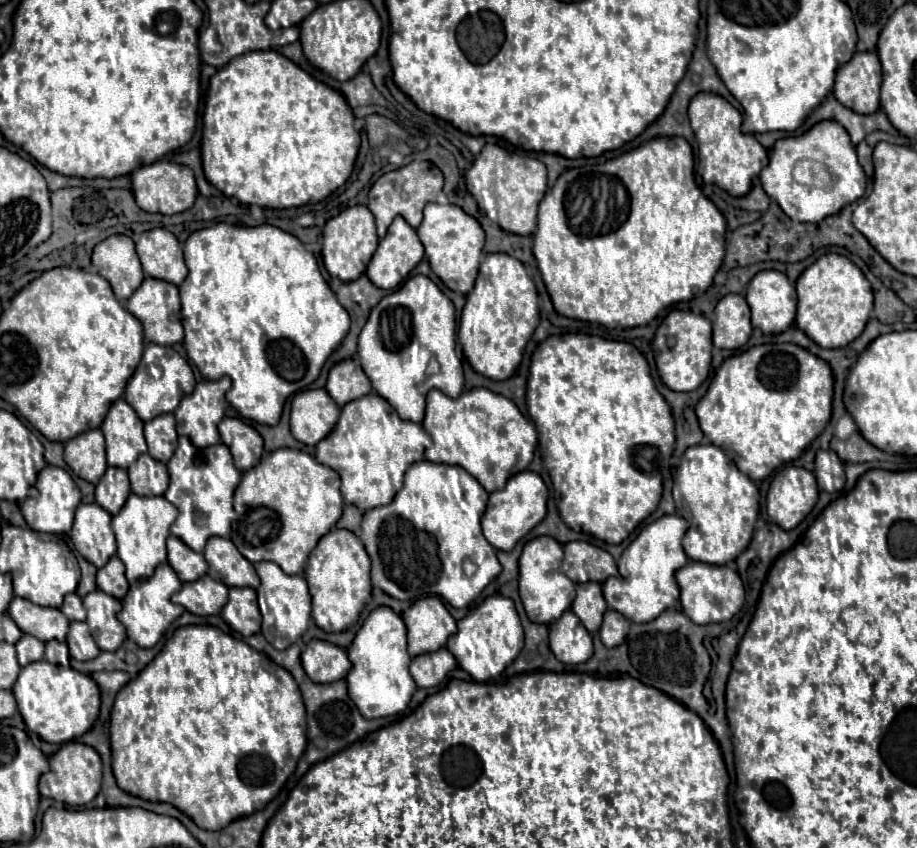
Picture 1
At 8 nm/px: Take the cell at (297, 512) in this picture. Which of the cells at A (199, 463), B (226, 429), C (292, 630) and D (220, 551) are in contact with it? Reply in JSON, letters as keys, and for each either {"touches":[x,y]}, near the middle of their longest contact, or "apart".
{"A":{"touches":[233,505]},"B":{"touches":[254,465]},"C":{"touches":[279,566]},"D":{"touches":[240,551]}}

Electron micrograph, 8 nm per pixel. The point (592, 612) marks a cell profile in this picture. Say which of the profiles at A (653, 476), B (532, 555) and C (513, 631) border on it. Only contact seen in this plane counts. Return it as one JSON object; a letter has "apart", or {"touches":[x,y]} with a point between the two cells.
{"A":"apart","B":{"touches":[573,595]},"C":"apart"}

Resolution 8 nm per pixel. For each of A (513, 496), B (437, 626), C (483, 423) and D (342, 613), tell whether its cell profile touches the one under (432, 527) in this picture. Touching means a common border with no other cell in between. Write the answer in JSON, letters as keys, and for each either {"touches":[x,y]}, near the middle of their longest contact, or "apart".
{"A":{"touches":[481,525]},"B":{"touches":[429,595]},"C":{"touches":[460,467]},"D":{"touches":[369,559]}}

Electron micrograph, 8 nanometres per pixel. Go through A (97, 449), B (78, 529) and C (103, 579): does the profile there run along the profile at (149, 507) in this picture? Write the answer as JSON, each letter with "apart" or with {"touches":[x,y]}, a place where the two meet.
{"A":"apart","B":{"touches":[113,534]},"C":{"touches":[124,568]}}

